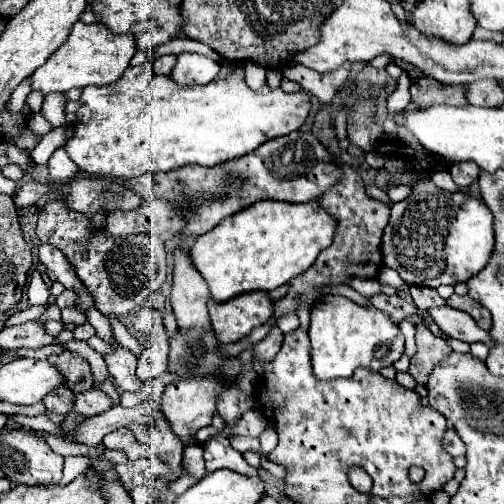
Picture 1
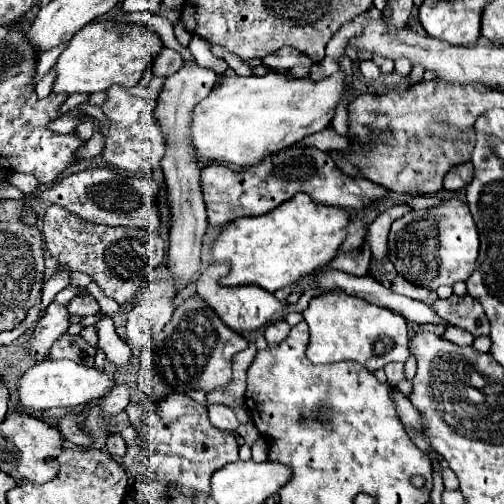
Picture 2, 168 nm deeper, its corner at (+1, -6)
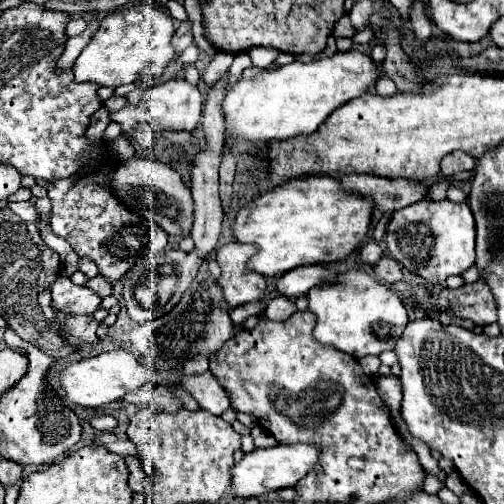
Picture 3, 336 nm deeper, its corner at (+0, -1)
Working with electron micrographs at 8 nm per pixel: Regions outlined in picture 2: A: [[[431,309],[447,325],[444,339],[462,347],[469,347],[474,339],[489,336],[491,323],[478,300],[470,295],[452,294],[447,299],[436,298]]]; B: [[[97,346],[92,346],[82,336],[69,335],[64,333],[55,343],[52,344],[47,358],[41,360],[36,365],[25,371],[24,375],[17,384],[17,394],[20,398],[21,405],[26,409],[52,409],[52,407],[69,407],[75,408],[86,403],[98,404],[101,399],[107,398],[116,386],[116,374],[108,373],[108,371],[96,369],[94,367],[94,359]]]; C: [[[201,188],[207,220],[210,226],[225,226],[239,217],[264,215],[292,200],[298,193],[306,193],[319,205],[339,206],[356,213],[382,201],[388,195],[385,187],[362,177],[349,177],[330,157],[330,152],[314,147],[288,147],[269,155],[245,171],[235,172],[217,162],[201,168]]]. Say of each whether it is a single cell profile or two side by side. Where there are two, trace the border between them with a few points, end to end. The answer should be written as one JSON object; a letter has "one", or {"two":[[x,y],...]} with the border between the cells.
{"A":{"two":[[447,325],[453,324],[463,328],[475,338]]},"B":{"two":[[47,358],[69,358],[88,366],[93,366]]},"C":"one"}

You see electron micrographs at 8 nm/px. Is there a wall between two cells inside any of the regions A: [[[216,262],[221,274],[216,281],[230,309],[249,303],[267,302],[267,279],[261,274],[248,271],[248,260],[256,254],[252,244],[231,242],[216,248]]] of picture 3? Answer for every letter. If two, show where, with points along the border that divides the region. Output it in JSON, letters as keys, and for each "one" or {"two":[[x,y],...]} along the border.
{"A":"one"}

